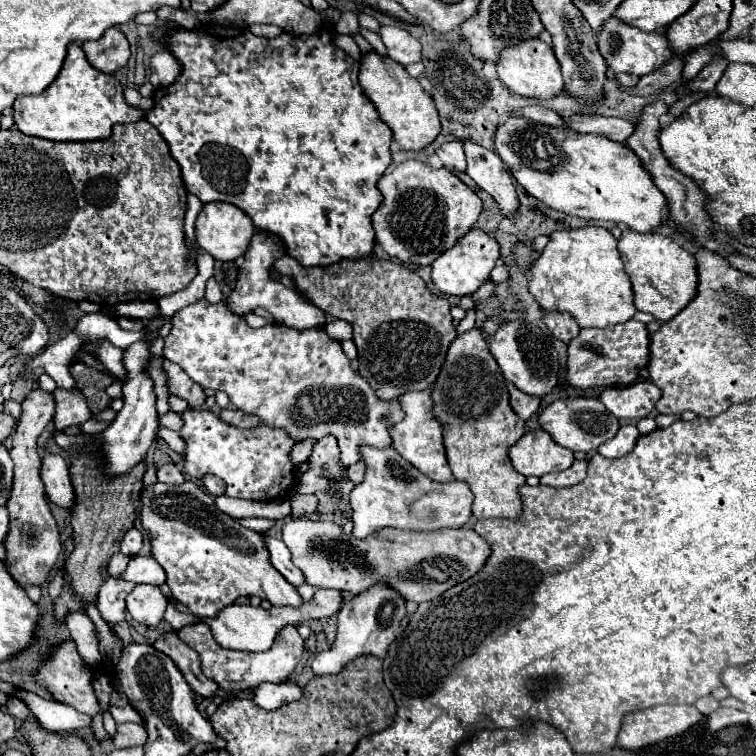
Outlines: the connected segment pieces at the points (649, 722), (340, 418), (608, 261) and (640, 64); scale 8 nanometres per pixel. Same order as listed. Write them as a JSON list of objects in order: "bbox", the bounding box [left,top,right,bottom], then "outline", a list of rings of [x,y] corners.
[{"bbox":[614,705,704,751],"outline":[[[656,705],[652,709],[640,709],[624,715],[624,723],[620,727],[618,743],[614,749],[624,749],[624,751],[638,751],[648,745],[656,745],[674,737],[684,735],[688,729],[698,725],[704,719],[704,715],[694,707],[694,705]]]},{"bbox":[164,299,404,467],"outline":[[[202,299],[194,305],[184,307],[172,317],[172,331],[164,339],[164,343],[164,357],[178,363],[192,377],[192,381],[196,381],[204,389],[224,391],[236,405],[236,409],[258,415],[264,425],[282,427],[296,441],[304,441],[308,437],[320,439],[328,433],[334,435],[338,439],[340,459],[344,467],[350,467],[358,461],[360,445],[388,447],[388,427],[404,417],[398,401],[380,401],[366,379],[352,371],[341,344],[330,335],[320,333],[320,329],[296,331],[278,323],[270,323],[262,329],[252,329],[242,317],[230,313],[224,303],[210,305],[206,299]]]},{"bbox":[528,227,636,329],"outline":[[[582,227],[574,231],[554,231],[550,235],[548,245],[544,247],[538,261],[532,265],[528,291],[544,311],[568,313],[582,329],[588,329],[588,327],[608,327],[624,323],[634,317],[636,307],[630,283],[632,281],[624,271],[620,253],[616,249],[616,239],[612,237],[612,233],[602,227]]]},{"bbox":[596,17,674,77],"outline":[[[610,17],[604,21],[604,27],[596,33],[596,43],[598,43],[602,57],[606,59],[608,67],[614,73],[632,73],[632,75],[640,75],[640,77],[660,69],[674,55],[670,49],[668,37],[666,37],[666,29],[648,33],[648,31],[640,31],[636,27],[628,27],[628,23],[624,23],[622,19],[616,19],[616,17]]]}]

